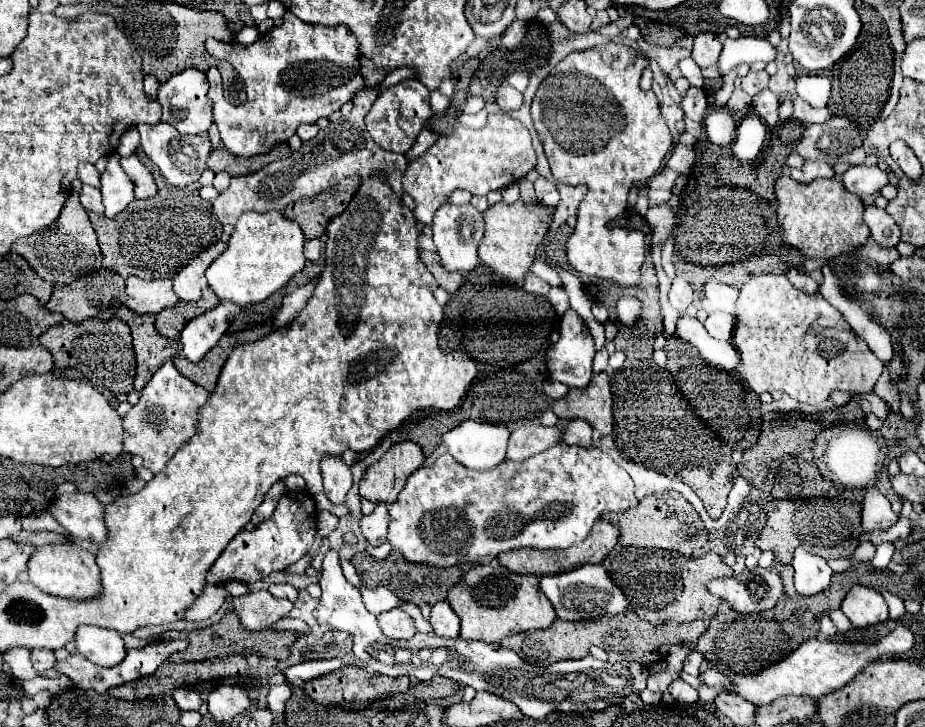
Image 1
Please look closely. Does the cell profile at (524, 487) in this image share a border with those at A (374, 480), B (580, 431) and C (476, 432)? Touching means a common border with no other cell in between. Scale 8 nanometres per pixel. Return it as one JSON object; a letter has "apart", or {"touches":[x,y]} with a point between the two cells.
{"A":{"touches":[404,485]},"B":{"touches":[576,444]},"C":{"touches":[471,468]}}

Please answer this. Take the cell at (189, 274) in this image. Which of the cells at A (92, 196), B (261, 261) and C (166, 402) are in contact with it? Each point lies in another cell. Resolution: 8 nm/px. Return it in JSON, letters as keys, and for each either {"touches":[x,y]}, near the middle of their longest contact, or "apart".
{"A":"apart","B":{"touches":[209,265]},"C":"apart"}

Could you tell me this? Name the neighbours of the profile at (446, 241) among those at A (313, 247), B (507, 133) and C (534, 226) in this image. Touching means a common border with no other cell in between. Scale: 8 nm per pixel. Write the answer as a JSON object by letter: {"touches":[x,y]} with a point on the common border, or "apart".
{"A":"apart","B":{"touches":[435,212]},"C":{"touches":[481,238]}}

